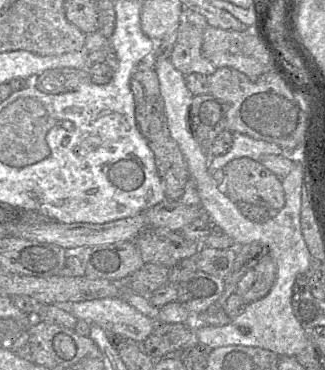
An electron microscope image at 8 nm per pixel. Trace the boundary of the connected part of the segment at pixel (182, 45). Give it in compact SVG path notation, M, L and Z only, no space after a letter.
M181 21L177 29L177 40L170 55L173 66L184 76L191 73L211 75L216 67L201 53L204 29L193 23Z

